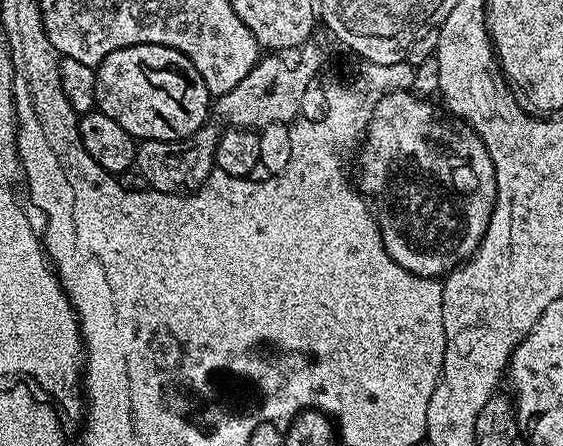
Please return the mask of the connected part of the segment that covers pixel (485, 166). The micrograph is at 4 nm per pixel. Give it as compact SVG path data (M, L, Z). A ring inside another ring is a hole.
M396 88L388 92L388 95L377 106L375 103L368 120L368 129L362 138L364 147L360 150L358 190L365 199L370 200L370 205L376 216L376 223L380 228L382 242L390 257L398 264L402 264L402 268L406 268L406 272L417 274L423 278L440 280L450 271L455 270L460 263L468 261L476 253L476 249L480 247L480 241L483 240L486 228L490 224L490 216L496 203L496 169L490 160L490 152L486 152L486 144L472 131L471 126L467 124L455 126L454 123L447 122L442 115L436 114L435 108L426 99L419 98L416 94L407 94L408 92L407 89Z

